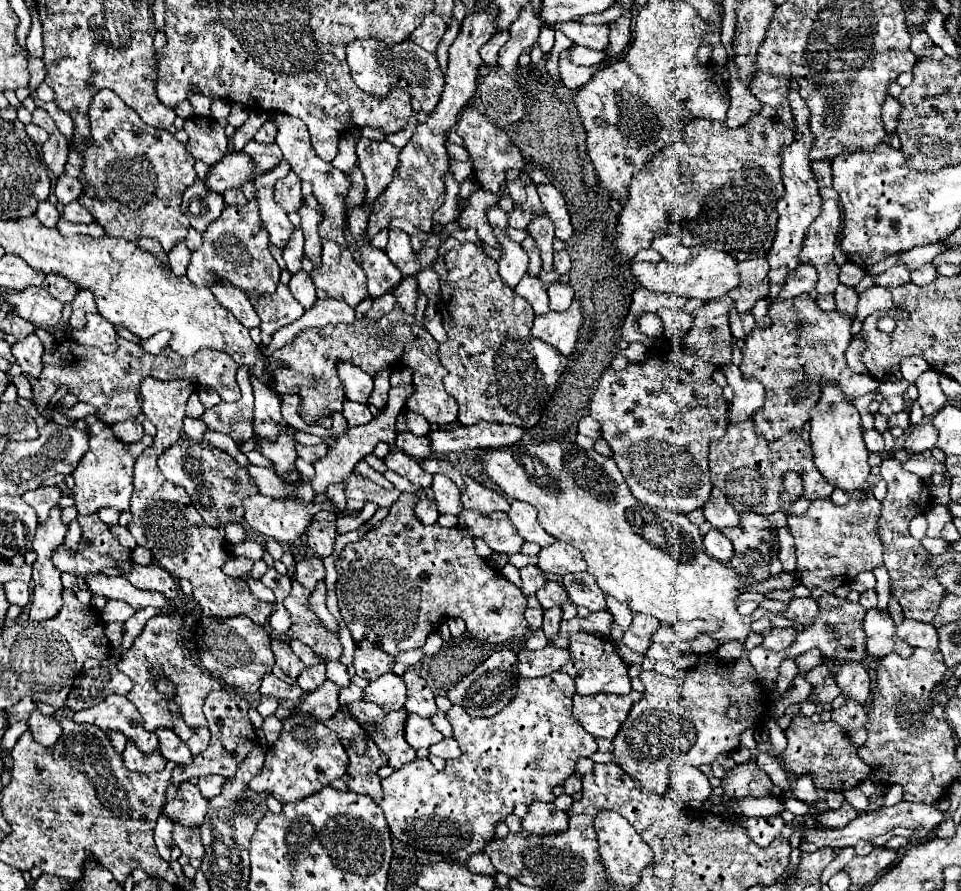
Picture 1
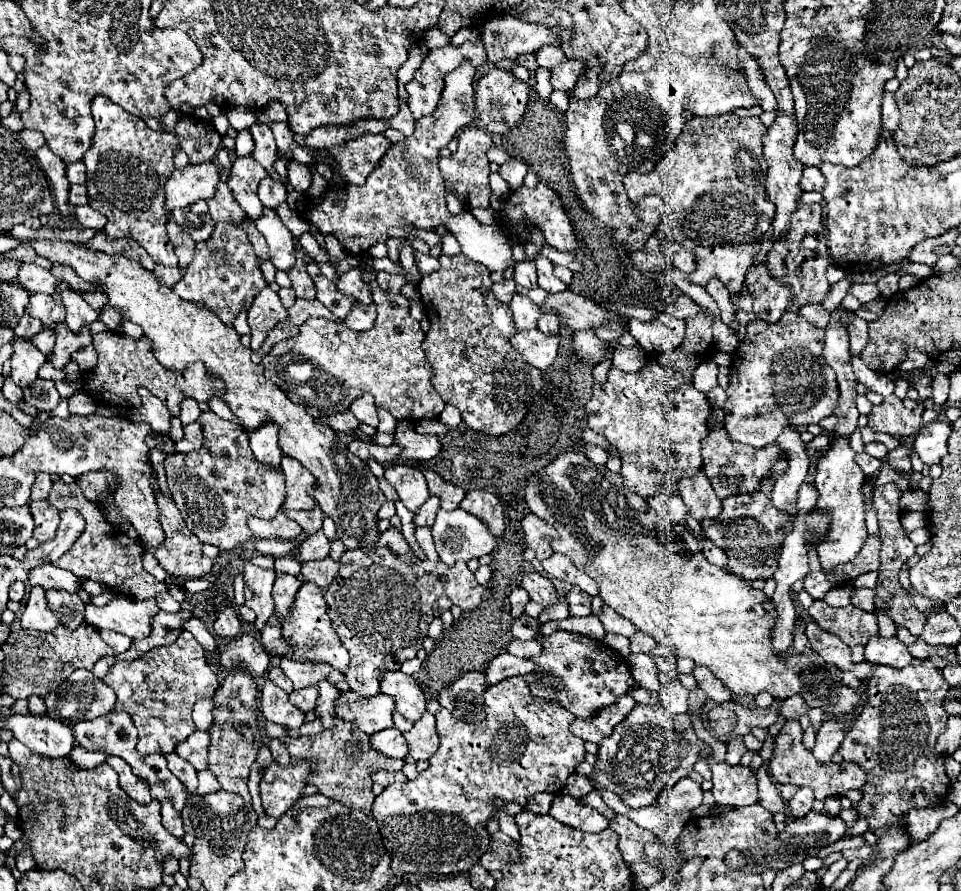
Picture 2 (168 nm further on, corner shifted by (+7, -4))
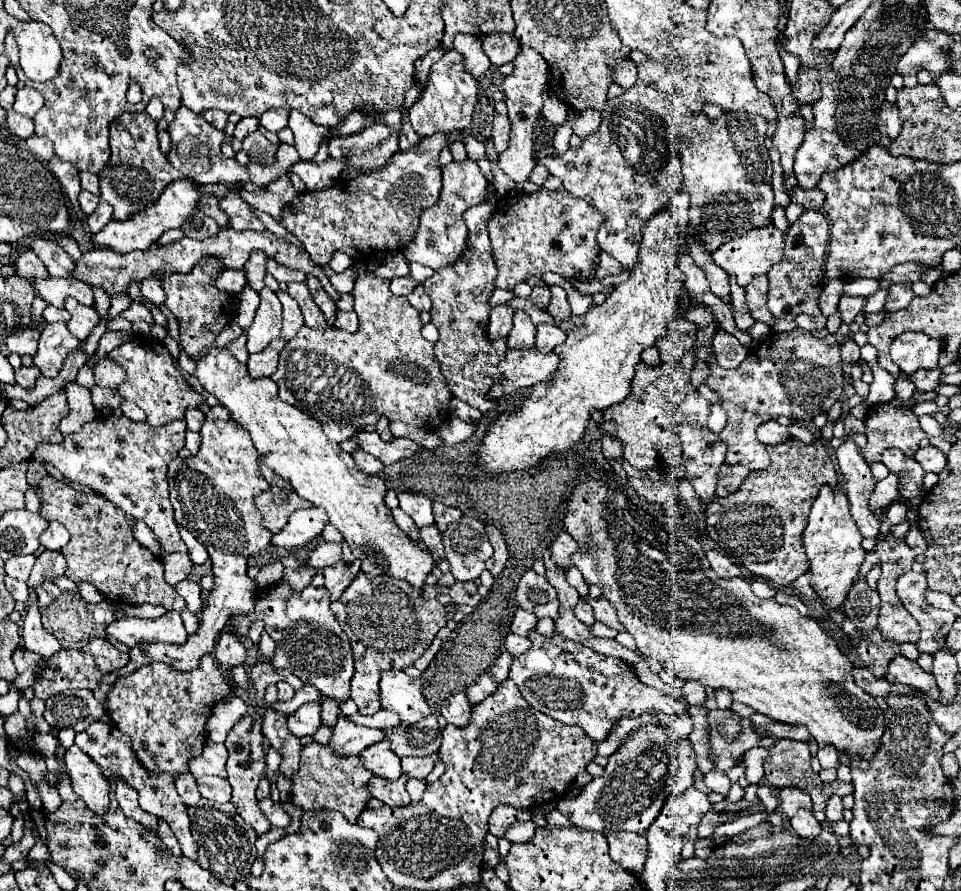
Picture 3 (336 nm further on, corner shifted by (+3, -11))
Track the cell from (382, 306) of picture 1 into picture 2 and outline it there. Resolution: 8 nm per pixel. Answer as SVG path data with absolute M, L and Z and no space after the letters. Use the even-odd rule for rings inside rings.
M356 302L356 306L350 310L350 314L344 320L344 324L348 328L352 328L352 330L370 330L374 320L376 320L376 306L374 306L374 302L368 304L368 306Z

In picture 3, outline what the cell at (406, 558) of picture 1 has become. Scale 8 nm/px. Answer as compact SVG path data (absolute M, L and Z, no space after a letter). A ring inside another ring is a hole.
M360 571L360 577L352 581L340 601L330 605L332 613L340 619L340 625L344 633L348 633L352 643L356 665L356 673L352 677L352 699L362 715L374 715L380 709L380 673L386 669L406 669L408 665L412 665L430 647L436 633L446 626L447 612L438 602L438 593L448 595L458 605L480 603L480 595L472 581L456 581L452 589L444 589L438 585L424 585L424 589L412 589L406 581L396 581L390 577L368 577Z

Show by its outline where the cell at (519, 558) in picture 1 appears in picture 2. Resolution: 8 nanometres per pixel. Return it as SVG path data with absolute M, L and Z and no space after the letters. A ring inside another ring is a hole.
M526 514L520 520L520 528L522 528L524 544L526 544L526 548L530 548L530 550L536 552L536 560L546 560L548 556L552 556L552 548L544 540L544 536L556 536L556 532L550 530L552 526L544 524L534 514Z

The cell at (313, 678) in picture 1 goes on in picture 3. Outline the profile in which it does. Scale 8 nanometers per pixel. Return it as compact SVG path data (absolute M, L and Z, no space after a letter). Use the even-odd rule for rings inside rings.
M318 703L302 705L294 715L288 717L288 731L296 737L306 737L316 733L316 729L320 727L320 711L322 707Z

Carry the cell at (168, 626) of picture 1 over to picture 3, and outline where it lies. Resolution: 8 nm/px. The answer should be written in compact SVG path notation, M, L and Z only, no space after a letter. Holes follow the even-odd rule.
M212 655L204 657L194 673L176 673L164 663L152 663L112 685L108 715L114 727L132 739L132 751L152 775L170 773L178 777L188 771L188 761L202 753L206 721L220 693L224 693L224 677Z

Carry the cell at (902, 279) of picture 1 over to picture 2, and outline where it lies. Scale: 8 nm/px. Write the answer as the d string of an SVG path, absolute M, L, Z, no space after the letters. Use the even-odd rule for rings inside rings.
M854 284L854 286L850 288L850 292L852 292L862 304L872 302L872 300L876 300L876 298L880 296L880 290L878 290L876 284Z

